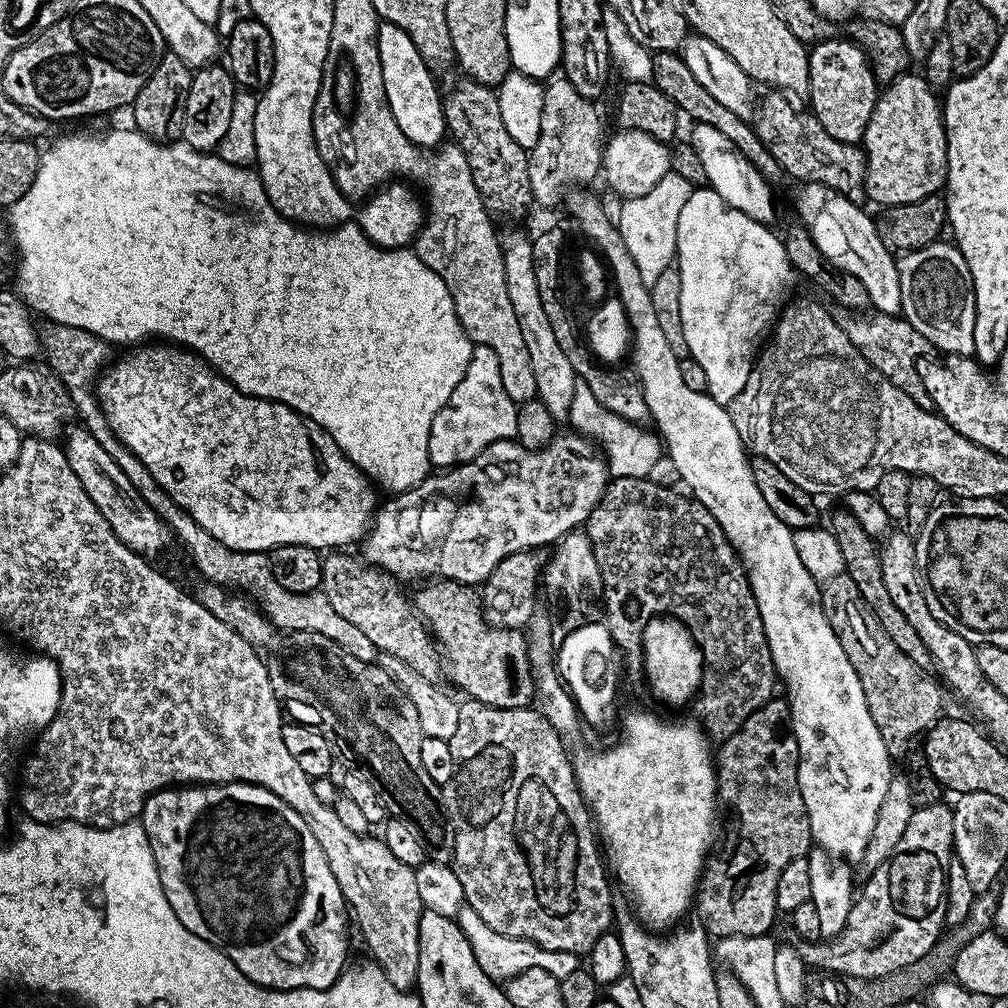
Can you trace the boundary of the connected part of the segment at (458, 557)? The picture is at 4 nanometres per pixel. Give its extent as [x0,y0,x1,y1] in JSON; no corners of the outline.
[362,434,610,586]

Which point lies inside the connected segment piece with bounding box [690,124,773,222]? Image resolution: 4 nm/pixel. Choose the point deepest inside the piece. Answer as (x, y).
(732, 176)

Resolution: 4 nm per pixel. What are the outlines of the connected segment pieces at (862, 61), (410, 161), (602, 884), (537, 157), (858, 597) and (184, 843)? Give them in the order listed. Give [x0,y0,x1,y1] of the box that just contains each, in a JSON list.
[[807,38,878,145],[331,122,537,406],[442,699,613,958],[528,74,606,208],[820,574,941,758],[138,784,350,988]]

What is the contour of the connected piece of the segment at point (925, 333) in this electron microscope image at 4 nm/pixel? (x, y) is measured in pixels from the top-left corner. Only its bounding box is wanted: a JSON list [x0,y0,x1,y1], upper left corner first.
[899,242,976,357]

